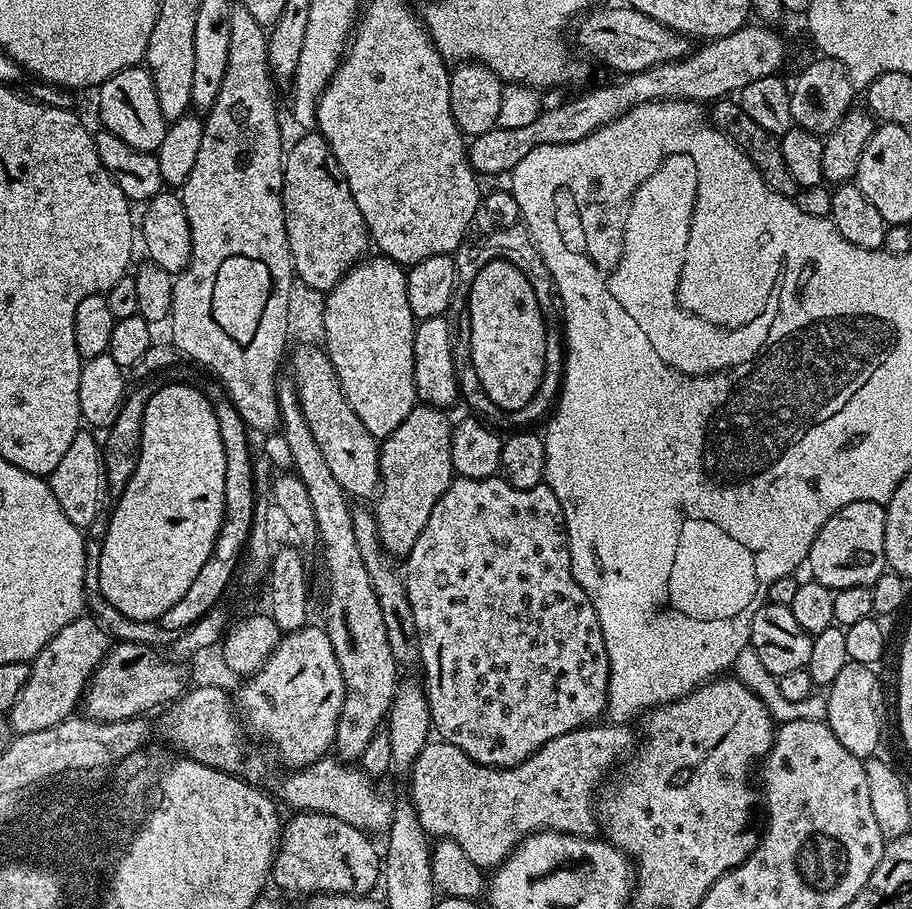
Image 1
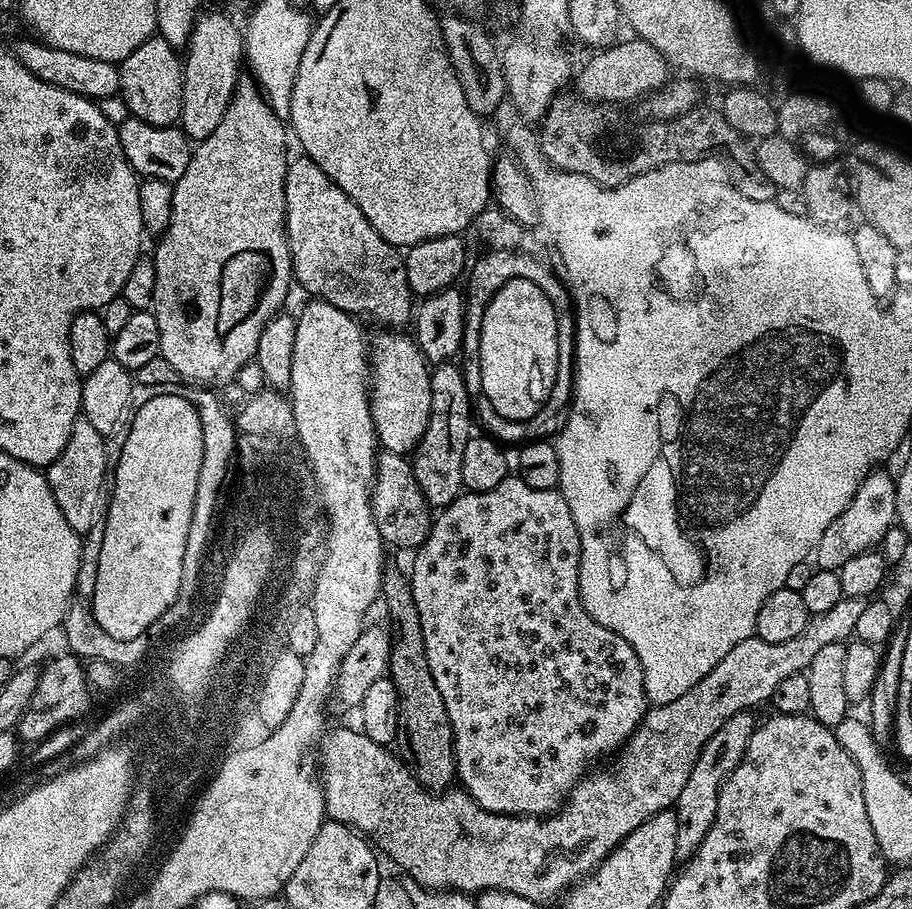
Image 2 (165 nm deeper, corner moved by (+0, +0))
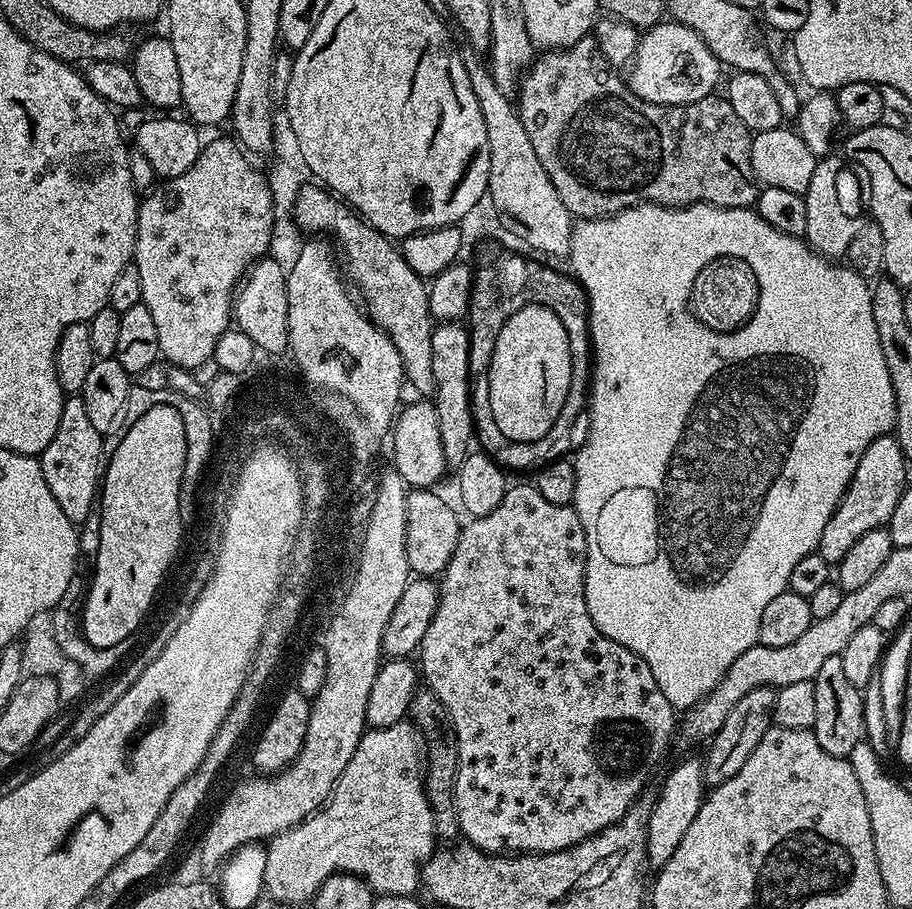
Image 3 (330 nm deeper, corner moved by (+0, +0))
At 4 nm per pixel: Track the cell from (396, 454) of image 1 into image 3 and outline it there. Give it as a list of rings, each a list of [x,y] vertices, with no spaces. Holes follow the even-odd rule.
[[[440,322],[432,329],[432,357],[434,358],[434,403],[438,414],[438,430],[442,434],[442,454],[449,469],[459,469],[468,457],[474,440],[472,418],[472,390],[470,387],[470,342],[468,329],[460,322]]]

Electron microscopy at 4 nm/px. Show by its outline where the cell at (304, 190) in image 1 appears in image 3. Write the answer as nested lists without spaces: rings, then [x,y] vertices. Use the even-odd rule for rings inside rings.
[[[316,182],[304,184],[294,202],[292,219],[301,233],[336,239],[335,247],[340,247],[344,255],[343,275],[356,283],[368,319],[388,335],[390,342],[394,342],[404,363],[407,387],[413,388],[417,397],[435,397],[432,357],[434,321],[428,305],[428,284],[417,272],[412,272],[410,266],[406,266],[406,258],[402,258],[399,247],[367,223],[359,212],[349,208],[339,196]]]

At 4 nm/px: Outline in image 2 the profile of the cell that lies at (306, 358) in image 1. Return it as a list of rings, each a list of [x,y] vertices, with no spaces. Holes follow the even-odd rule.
[[[381,451],[376,457],[376,479],[373,480],[371,489],[372,517],[385,545],[389,549],[415,550],[424,544],[432,530],[434,512],[414,478],[411,459]]]

